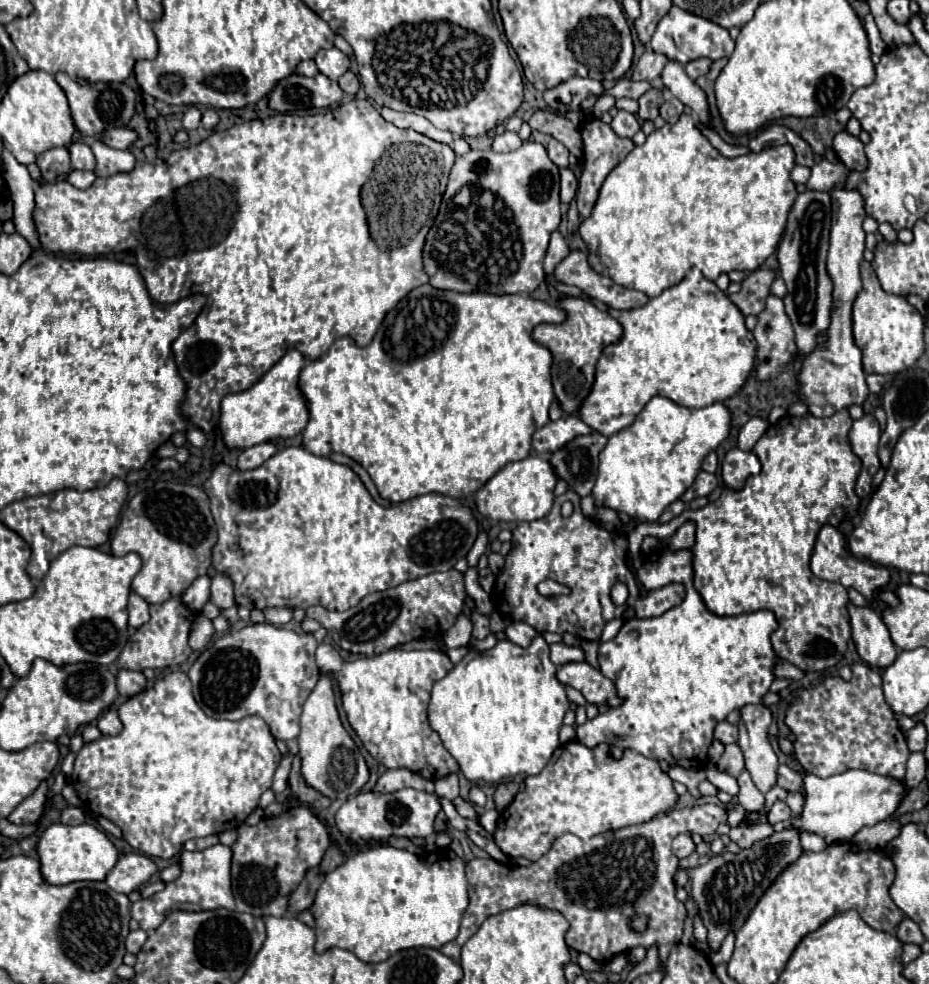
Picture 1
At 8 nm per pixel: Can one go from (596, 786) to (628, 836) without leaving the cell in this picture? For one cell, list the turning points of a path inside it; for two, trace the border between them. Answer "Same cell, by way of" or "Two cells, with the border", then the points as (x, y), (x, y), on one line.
Two cells, with the border (583, 839), (587, 840), (595, 837), (595, 835), (616, 831), (617, 829), (638, 825), (639, 823), (646, 823), (653, 819), (653, 817), (662, 815)

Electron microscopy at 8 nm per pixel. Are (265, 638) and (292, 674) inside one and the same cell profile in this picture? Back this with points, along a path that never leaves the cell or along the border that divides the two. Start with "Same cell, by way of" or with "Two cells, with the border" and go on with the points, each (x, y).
Same cell, by way of (289, 655)

